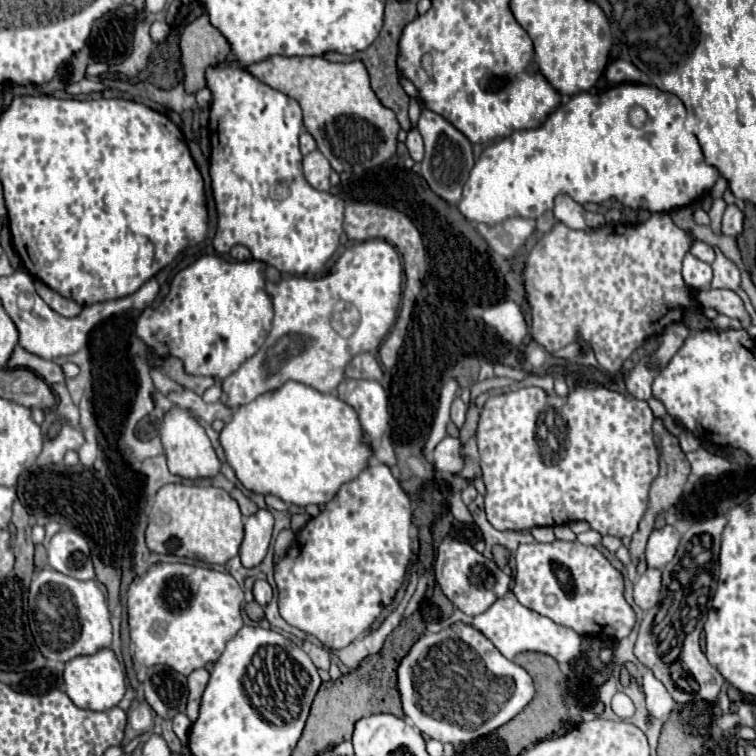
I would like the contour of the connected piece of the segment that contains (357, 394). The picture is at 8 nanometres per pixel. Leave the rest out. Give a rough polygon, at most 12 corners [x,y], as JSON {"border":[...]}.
{"border":[[344,379],[338,397],[358,411],[370,443],[388,427],[378,381]]}

